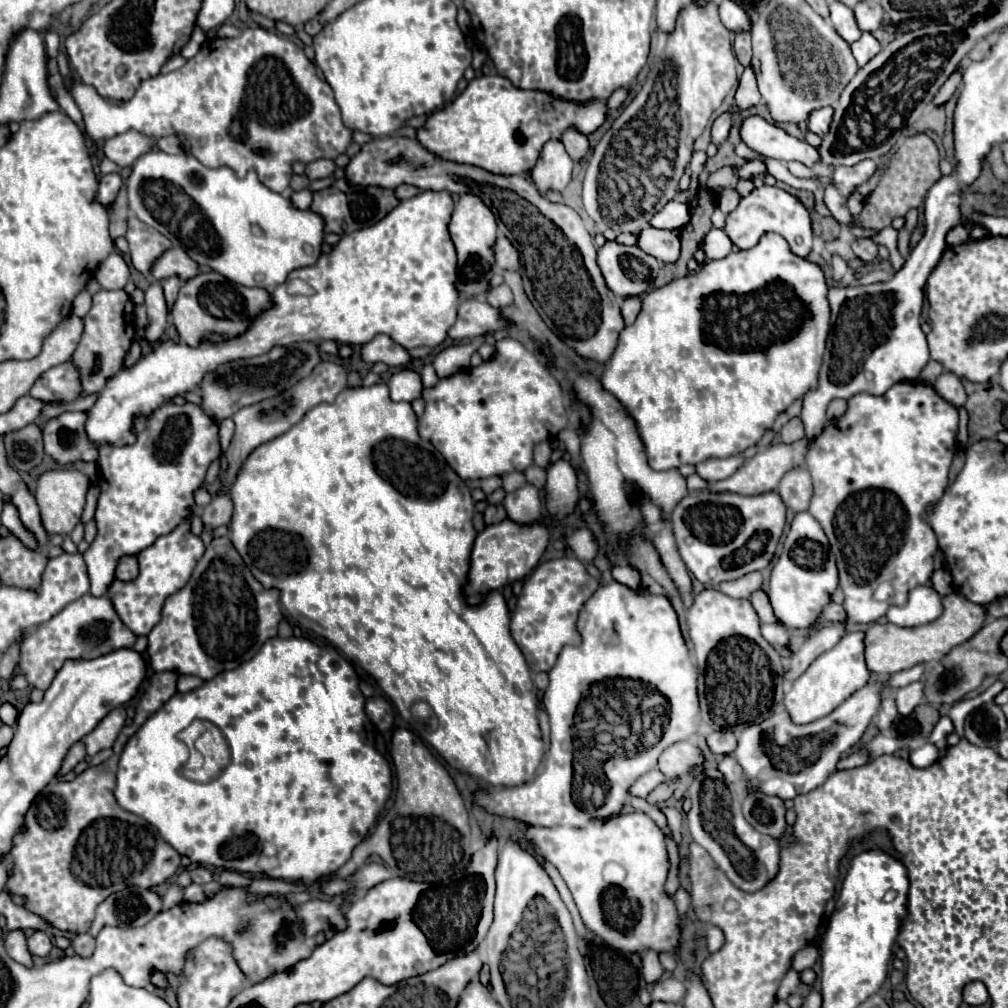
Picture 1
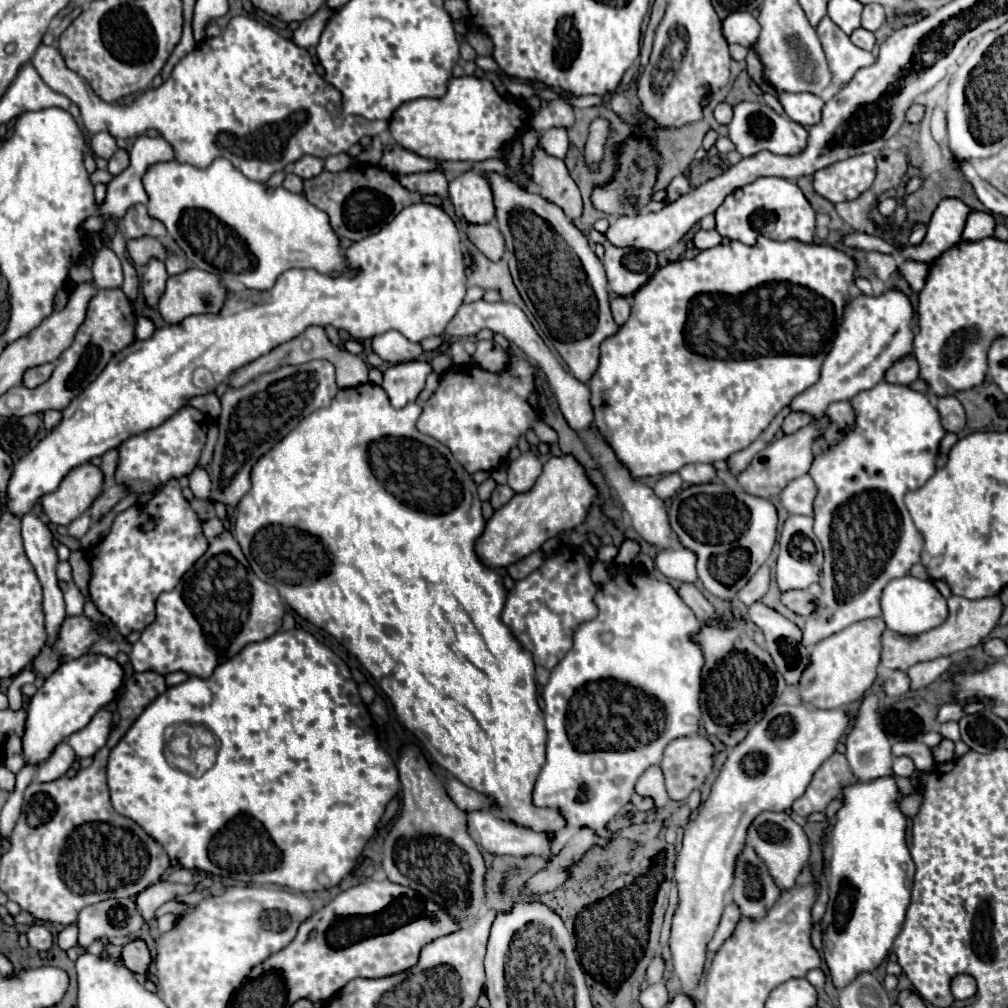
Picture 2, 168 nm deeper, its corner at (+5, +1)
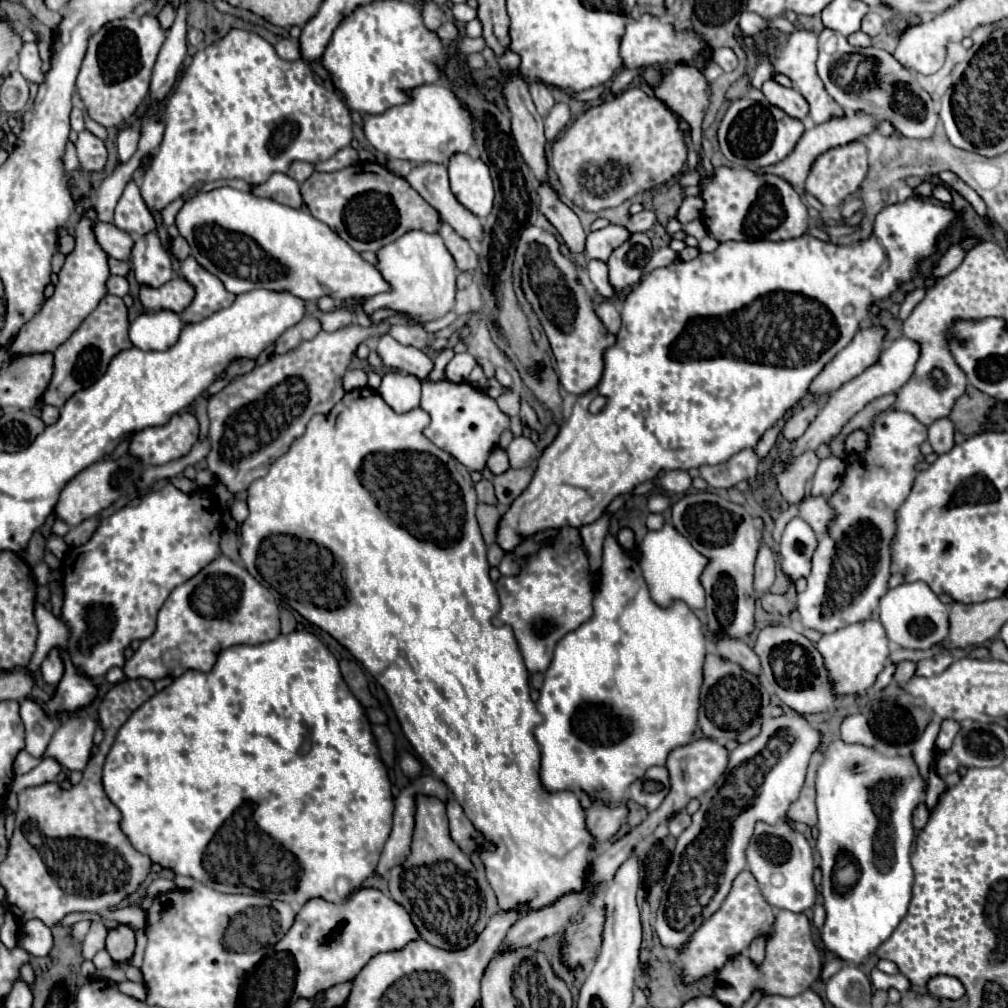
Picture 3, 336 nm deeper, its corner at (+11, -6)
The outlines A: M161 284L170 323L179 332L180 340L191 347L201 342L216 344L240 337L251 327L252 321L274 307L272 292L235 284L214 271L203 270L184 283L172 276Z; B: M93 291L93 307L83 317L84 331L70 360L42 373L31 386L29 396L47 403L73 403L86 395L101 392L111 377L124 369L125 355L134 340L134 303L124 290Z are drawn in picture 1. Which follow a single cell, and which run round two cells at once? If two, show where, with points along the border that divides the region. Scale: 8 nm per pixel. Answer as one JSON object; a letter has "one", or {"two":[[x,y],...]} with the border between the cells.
{"A":{"two":[[183,283],[171,305],[169,315]]},"B":{"two":[[71,359],[79,371],[79,383],[84,395]]}}

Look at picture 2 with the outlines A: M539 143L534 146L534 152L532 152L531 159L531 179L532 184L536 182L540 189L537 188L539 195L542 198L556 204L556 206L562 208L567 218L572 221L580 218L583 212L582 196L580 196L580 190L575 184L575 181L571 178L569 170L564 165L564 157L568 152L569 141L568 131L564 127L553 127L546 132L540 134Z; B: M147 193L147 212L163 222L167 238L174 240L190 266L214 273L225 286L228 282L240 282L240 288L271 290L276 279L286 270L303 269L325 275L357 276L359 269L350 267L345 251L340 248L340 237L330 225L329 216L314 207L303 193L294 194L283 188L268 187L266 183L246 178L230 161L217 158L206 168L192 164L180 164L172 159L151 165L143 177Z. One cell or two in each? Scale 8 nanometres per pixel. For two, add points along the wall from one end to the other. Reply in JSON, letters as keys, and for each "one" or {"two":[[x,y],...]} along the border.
{"A":{"two":[[539,143],[550,155],[562,159]]},"B":"one"}

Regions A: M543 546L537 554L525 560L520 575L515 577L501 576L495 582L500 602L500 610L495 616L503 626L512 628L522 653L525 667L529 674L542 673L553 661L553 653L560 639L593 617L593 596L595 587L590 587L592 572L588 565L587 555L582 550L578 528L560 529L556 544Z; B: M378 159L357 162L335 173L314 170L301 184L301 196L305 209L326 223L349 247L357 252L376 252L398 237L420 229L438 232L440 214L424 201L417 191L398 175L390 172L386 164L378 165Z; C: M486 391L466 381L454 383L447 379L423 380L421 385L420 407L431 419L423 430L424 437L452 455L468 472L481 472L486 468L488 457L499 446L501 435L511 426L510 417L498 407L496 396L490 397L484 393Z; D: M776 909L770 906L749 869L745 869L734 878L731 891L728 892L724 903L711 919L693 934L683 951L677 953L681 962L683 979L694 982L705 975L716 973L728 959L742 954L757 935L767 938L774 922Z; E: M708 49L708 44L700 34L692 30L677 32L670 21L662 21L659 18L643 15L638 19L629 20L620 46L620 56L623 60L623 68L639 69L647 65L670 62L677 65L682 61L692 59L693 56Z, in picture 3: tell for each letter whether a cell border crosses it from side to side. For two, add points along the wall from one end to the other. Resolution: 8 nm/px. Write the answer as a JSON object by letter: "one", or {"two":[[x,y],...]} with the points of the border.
{"A":"one","B":"one","C":"one","D":"one","E":"one"}

